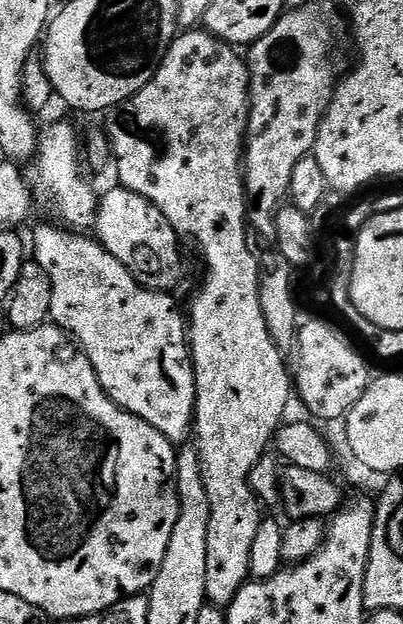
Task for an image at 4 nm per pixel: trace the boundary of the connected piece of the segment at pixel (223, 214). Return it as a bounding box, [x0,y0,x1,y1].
[107,30,294,606]

